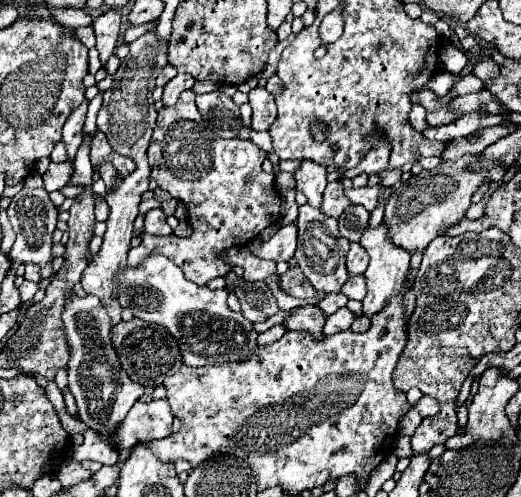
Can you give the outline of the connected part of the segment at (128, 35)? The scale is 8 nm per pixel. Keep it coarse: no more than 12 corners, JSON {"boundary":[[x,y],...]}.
{"boundary":[[157,21],[129,27],[123,35],[123,43],[131,43],[141,37],[147,29],[155,27]]}

